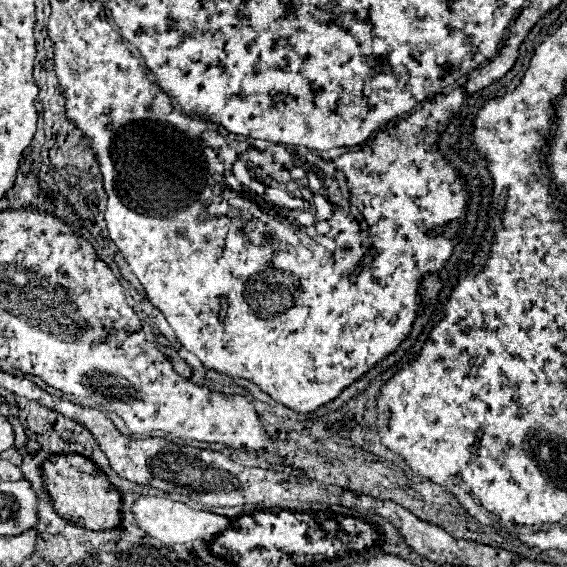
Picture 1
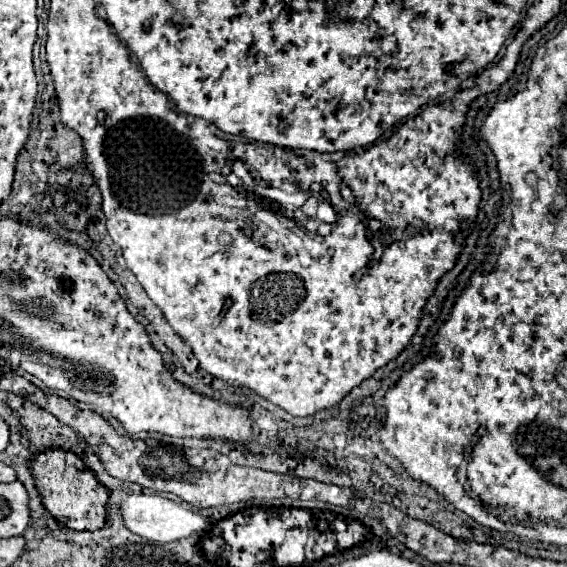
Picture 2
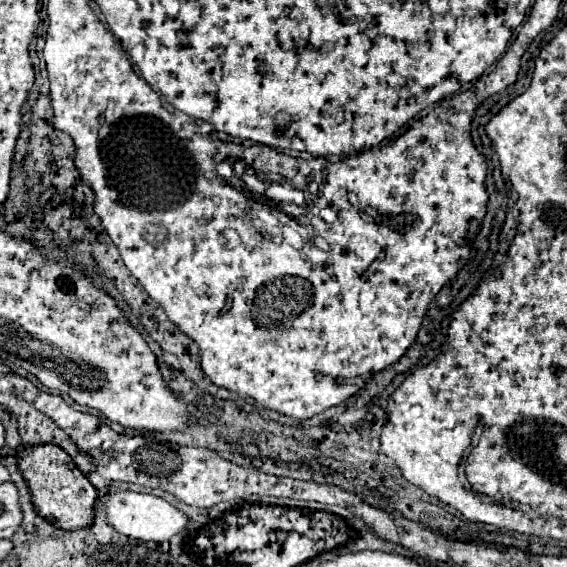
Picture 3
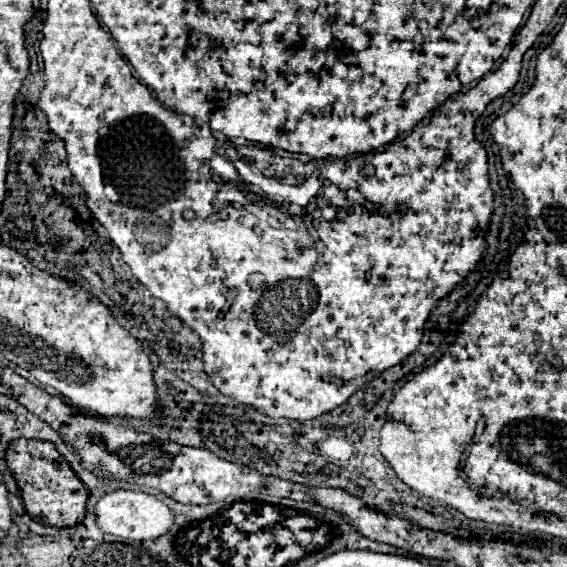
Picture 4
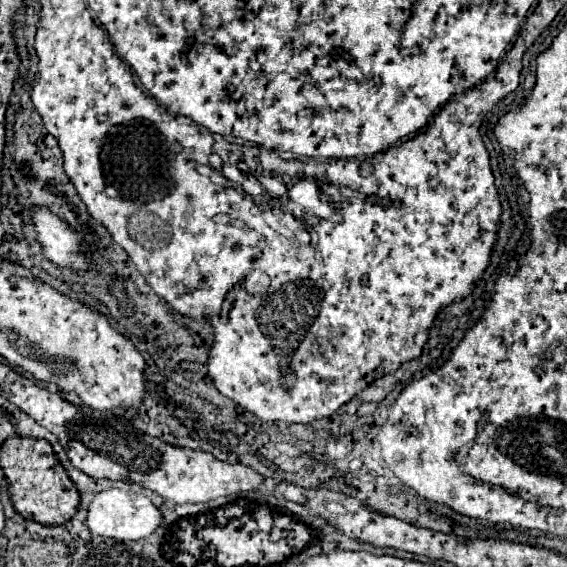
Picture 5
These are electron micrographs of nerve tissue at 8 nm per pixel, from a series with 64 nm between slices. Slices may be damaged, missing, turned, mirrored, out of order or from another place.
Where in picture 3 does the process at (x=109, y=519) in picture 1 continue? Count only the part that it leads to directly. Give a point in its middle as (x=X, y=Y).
(x=60, y=490)

